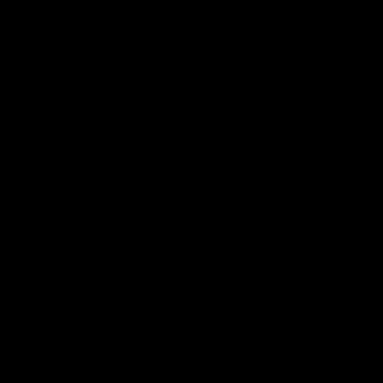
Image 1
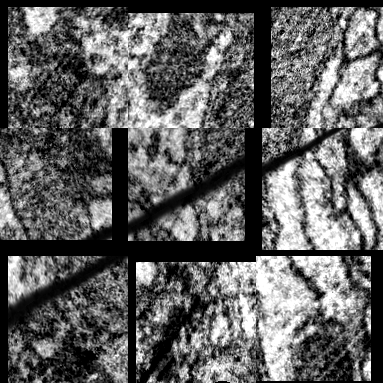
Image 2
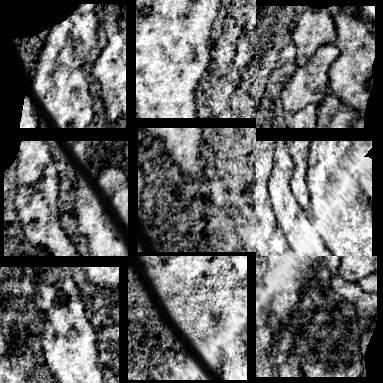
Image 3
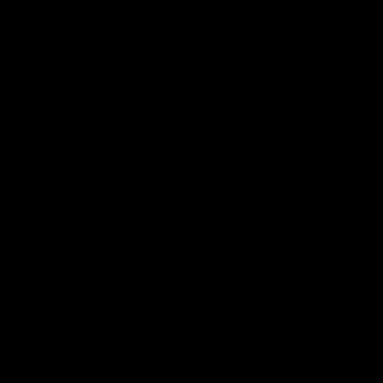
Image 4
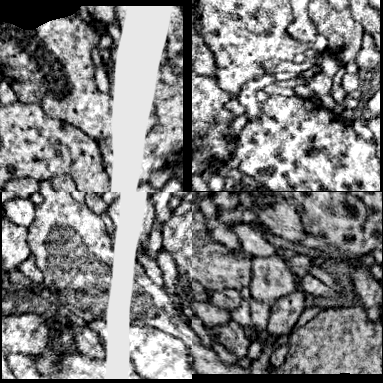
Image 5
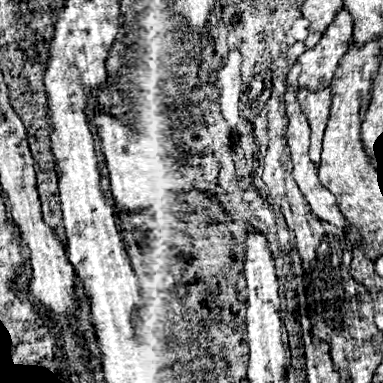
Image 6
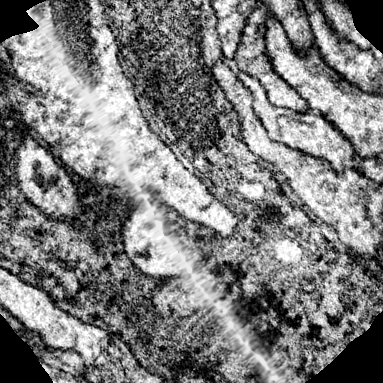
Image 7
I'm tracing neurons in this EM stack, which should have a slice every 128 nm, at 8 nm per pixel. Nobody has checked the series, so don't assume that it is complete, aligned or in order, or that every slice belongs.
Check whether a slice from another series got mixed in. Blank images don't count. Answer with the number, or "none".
5

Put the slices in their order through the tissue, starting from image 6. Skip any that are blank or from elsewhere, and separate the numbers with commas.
6, 3, 7, 2

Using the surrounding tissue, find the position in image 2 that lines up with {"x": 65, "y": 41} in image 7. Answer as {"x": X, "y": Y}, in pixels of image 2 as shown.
{"x": 187, "y": 23}

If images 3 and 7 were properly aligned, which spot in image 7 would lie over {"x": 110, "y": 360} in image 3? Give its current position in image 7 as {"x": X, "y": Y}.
{"x": 222, "y": 376}

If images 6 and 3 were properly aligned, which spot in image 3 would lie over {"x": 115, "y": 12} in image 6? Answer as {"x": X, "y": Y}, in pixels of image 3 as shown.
{"x": 95, "y": 19}

